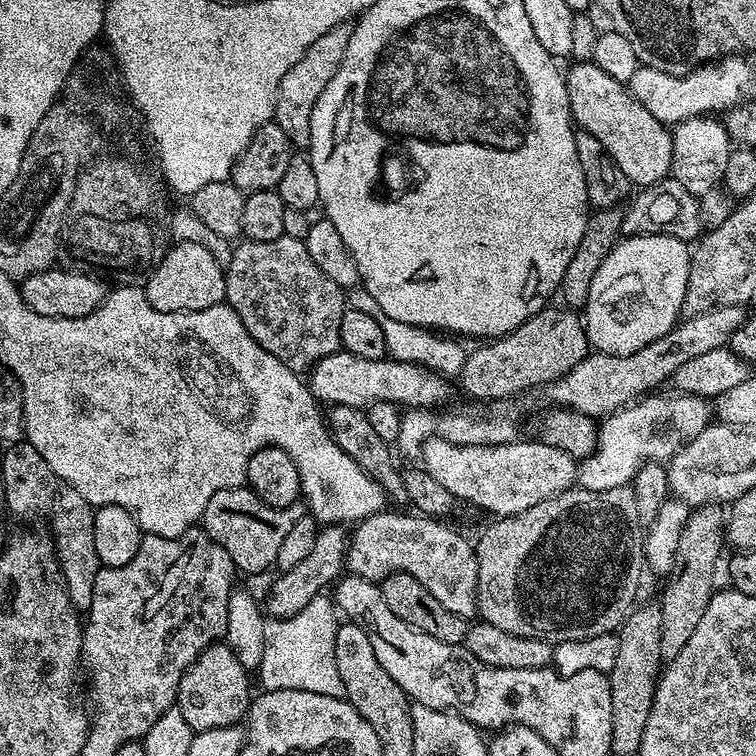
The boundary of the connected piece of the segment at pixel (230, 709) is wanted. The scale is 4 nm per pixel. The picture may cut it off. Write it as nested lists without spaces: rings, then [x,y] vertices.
[[[227,643],[211,644],[186,670],[178,686],[175,707],[179,708],[182,718],[190,722],[193,733],[214,730],[218,726],[240,724],[248,715],[250,703],[248,676],[249,669],[238,662]]]

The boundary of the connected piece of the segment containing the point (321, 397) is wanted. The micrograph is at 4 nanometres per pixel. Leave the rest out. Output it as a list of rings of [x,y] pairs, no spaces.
[[[338,351],[322,358],[311,368],[310,387],[313,396],[321,405],[354,406],[367,410],[374,401],[399,404],[405,409],[431,408],[439,409],[452,396],[449,377],[431,372],[420,364],[411,364],[401,360],[385,358],[371,360],[358,358],[346,351]]]

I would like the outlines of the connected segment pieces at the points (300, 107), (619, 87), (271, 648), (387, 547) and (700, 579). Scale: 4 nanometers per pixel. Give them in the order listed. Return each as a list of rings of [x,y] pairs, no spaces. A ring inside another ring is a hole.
[[[346,30],[327,32],[318,38],[313,46],[310,46],[306,54],[286,72],[285,77],[279,82],[273,121],[286,134],[293,147],[307,147],[310,136],[310,114],[313,113],[314,103],[317,102],[319,94],[322,94],[327,82],[330,82],[337,73],[350,36],[351,33]]]
[[[595,63],[567,69],[568,97],[575,127],[594,134],[633,185],[647,186],[669,179],[672,171],[672,134],[669,125],[658,122],[621,81],[610,78]]]
[[[324,594],[315,596],[293,616],[265,619],[266,638],[258,669],[259,687],[263,691],[310,690],[310,694],[344,696],[342,678],[338,678],[338,666],[334,658],[334,638],[342,620],[335,603],[326,597]]]
[[[385,510],[359,521],[350,532],[347,571],[353,576],[377,582],[383,582],[395,572],[410,574],[418,578],[418,582],[422,582],[422,586],[426,586],[426,590],[430,590],[446,610],[454,610],[454,614],[463,620],[471,621],[478,612],[478,558],[473,541],[455,532],[443,519],[411,515]]]
[[[716,504],[696,506],[689,511],[686,526],[678,538],[678,550],[674,554],[674,566],[663,581],[664,593],[658,597],[662,610],[662,661],[678,658],[682,646],[694,635],[702,614],[710,602],[716,584],[716,563],[720,551],[726,548],[726,512]]]

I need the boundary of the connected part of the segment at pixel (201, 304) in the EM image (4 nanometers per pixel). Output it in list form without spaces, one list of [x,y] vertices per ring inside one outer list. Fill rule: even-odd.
[[[194,242],[173,243],[164,253],[162,262],[149,275],[143,285],[144,296],[154,306],[154,310],[163,312],[197,312],[206,310],[215,304],[225,303],[224,269],[214,262],[214,254],[206,246]]]

